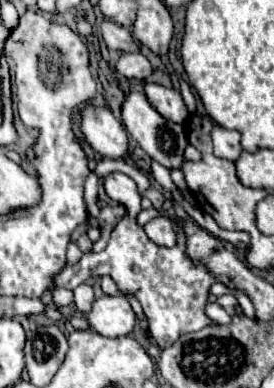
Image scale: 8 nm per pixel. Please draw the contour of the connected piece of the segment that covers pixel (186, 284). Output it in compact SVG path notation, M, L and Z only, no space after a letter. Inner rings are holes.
M127 215L117 223L111 233L107 247L101 253L83 253L81 261L73 267L63 267L55 277L53 285L42 295L41 301L45 305L53 305L53 291L55 289L75 289L77 285L85 283L89 277L103 277L109 275L121 293L133 293L147 319L149 331L155 343L163 349L173 345L183 333L197 331L209 323L213 323L205 315L209 285L213 277L205 271L205 267L195 267L185 255L185 237L177 231L177 245L171 249L159 247L145 235L143 227L129 219Z

